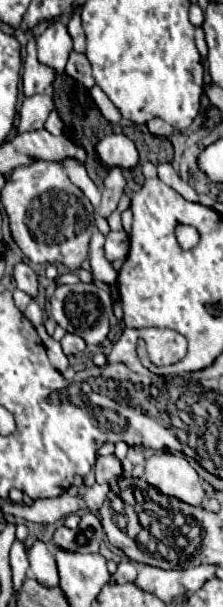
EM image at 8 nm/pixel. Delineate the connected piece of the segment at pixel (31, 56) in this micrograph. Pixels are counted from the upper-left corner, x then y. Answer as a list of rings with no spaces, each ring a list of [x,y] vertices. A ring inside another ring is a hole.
[[[30,40],[26,46],[28,56],[24,60],[24,72],[22,72],[22,92],[26,98],[48,90],[54,82],[54,70],[38,62],[34,44],[36,44],[36,40]]]

